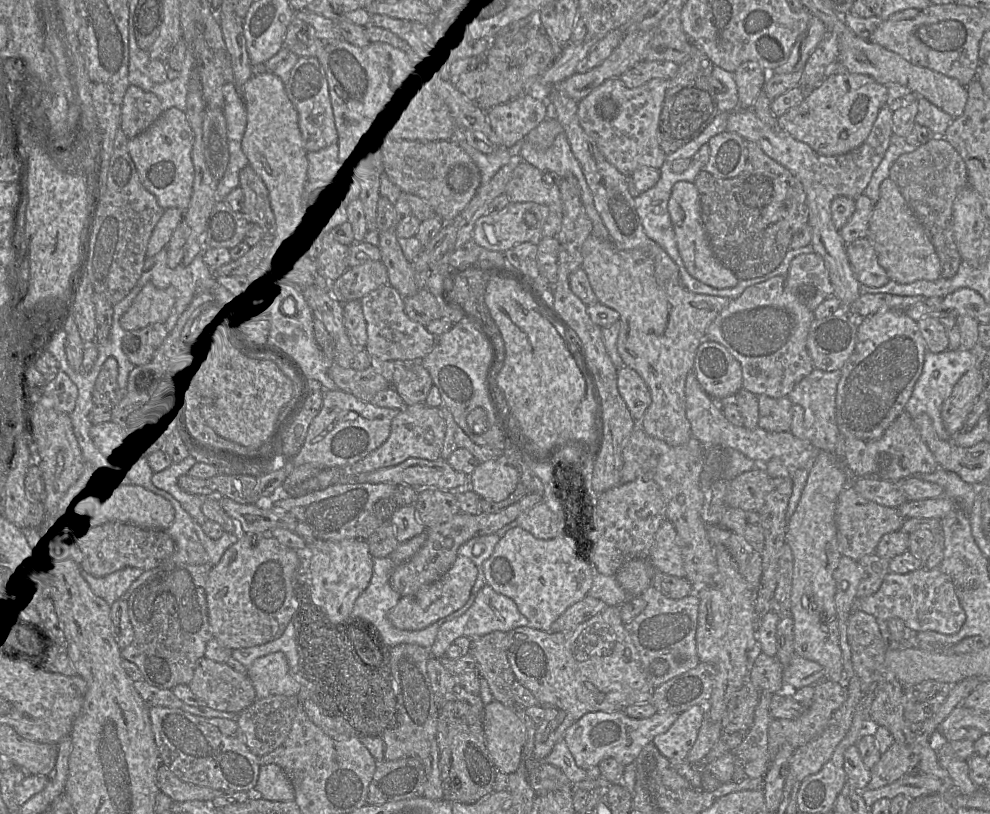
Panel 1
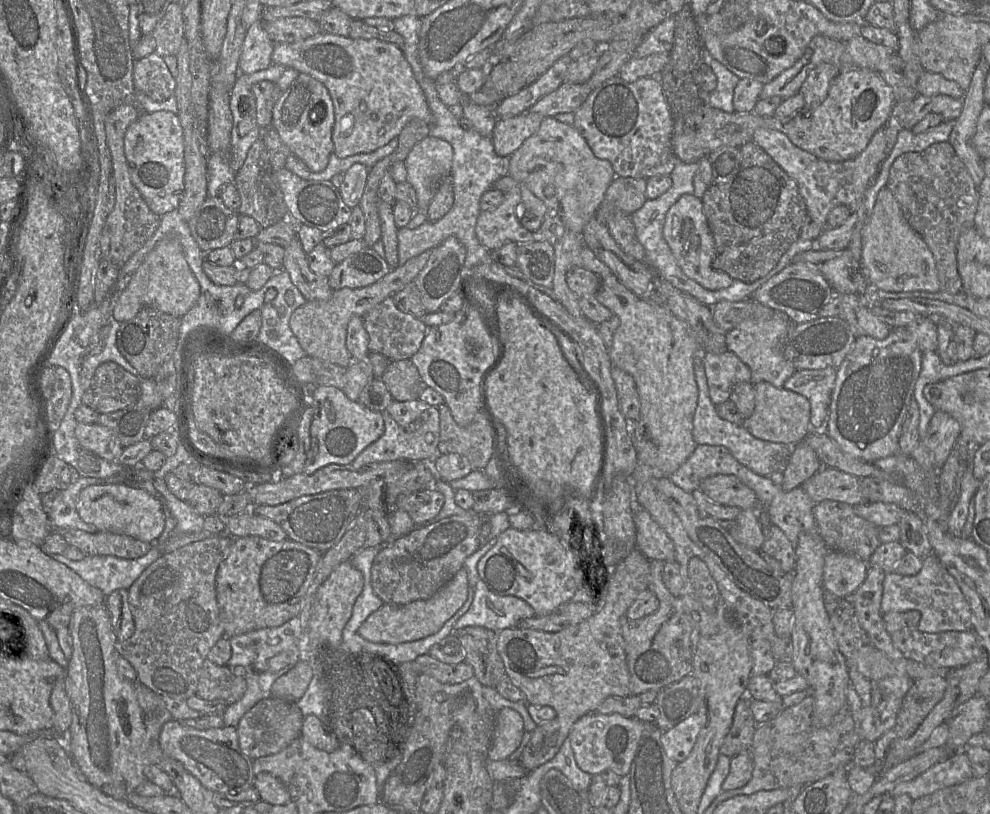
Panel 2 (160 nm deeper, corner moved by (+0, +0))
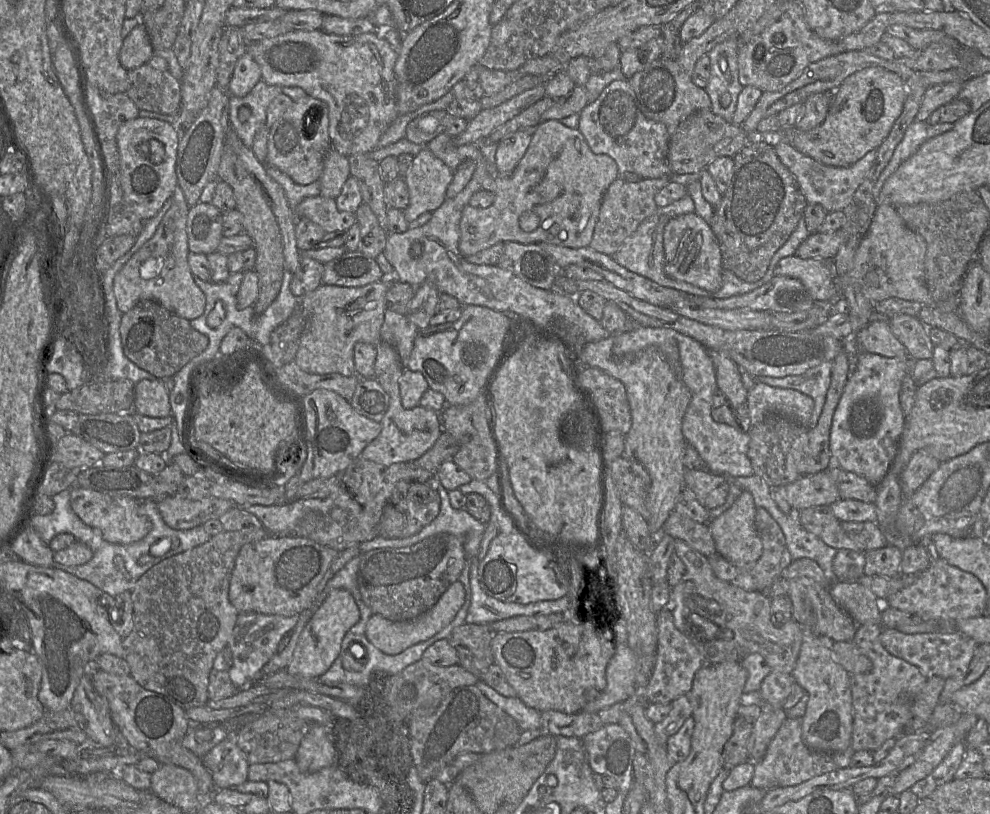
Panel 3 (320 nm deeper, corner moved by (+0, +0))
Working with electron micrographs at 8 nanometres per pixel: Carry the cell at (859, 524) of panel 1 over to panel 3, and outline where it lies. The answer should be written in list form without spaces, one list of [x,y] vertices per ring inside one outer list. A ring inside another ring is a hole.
[[[818,505],[800,511],[800,522],[810,533],[835,549],[865,552],[864,547],[852,540],[843,530],[830,505]]]

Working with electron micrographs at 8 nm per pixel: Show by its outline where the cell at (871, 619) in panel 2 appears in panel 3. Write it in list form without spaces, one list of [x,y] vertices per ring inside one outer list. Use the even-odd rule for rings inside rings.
[[[864,623],[857,626],[852,640],[859,650],[872,662],[869,672],[850,674],[850,688],[852,697],[852,740],[851,748],[854,752],[867,750],[874,752],[891,738],[897,738],[905,732],[905,725],[911,717],[913,702],[924,687],[927,678],[919,669],[907,661],[890,654],[880,641],[883,627],[881,623]]]

